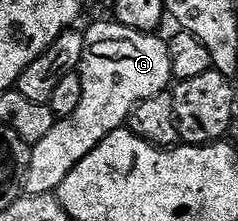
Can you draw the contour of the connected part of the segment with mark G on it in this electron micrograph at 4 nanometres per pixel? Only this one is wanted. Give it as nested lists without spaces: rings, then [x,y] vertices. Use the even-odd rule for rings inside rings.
[[[114,19],[99,21],[85,29],[87,42],[77,70],[81,79],[81,103],[73,115],[58,118],[53,131],[31,146],[29,167],[23,180],[26,196],[54,194],[65,175],[69,175],[89,151],[97,148],[110,133],[128,124],[131,112],[141,101],[157,96],[172,84],[167,41],[155,36],[159,35],[130,29]]]

